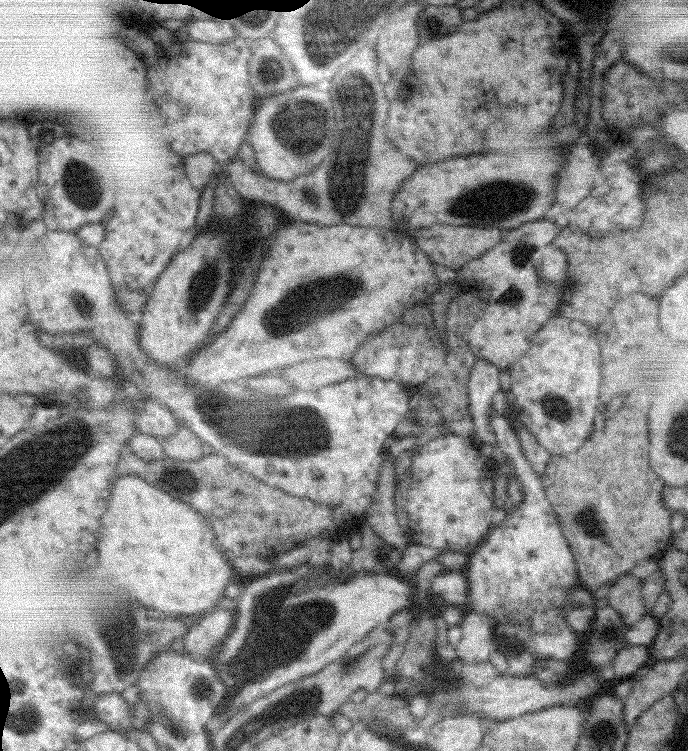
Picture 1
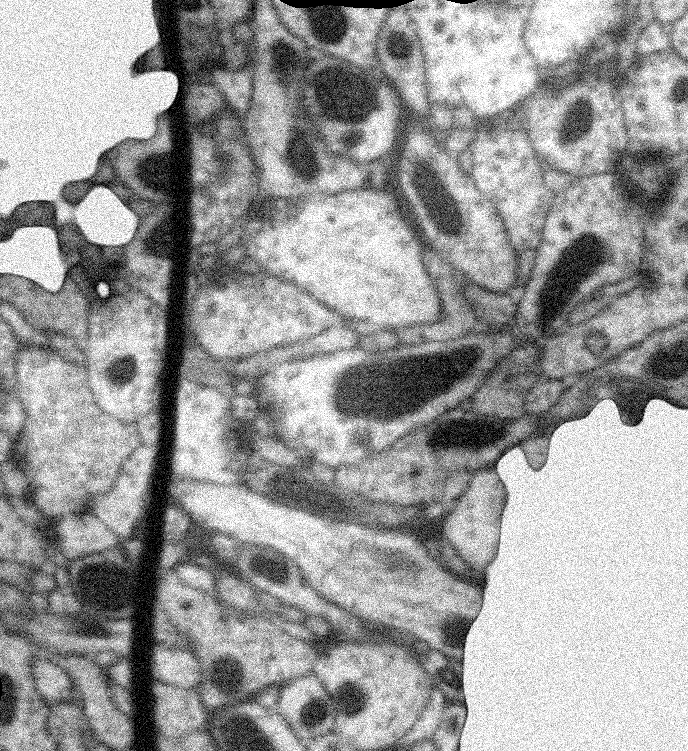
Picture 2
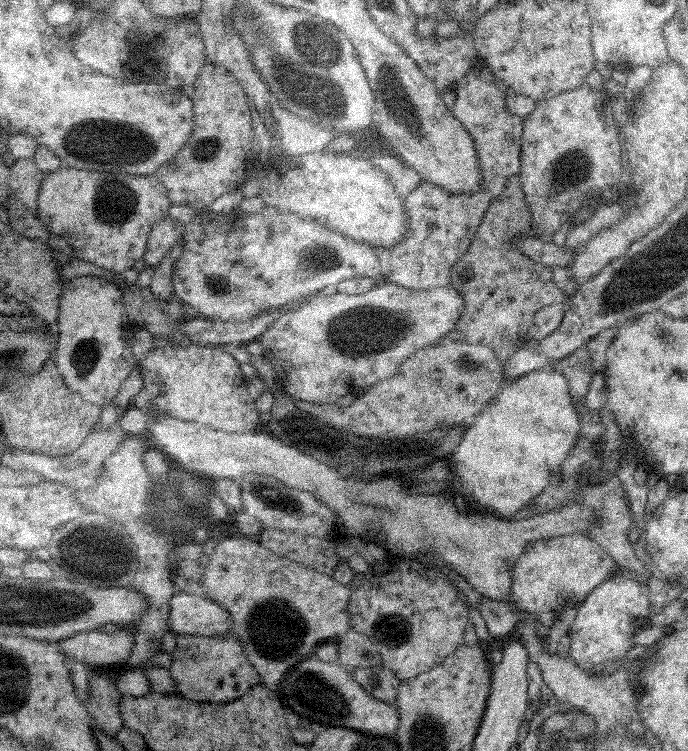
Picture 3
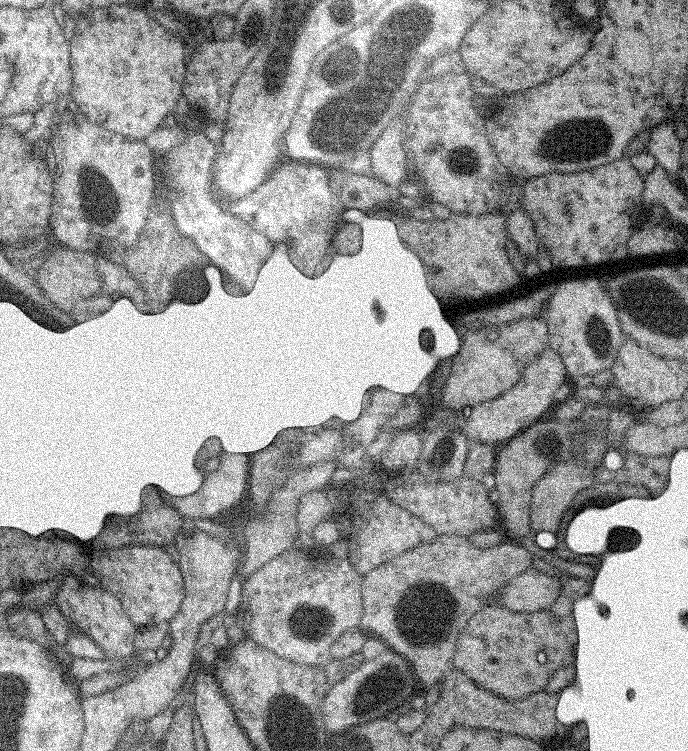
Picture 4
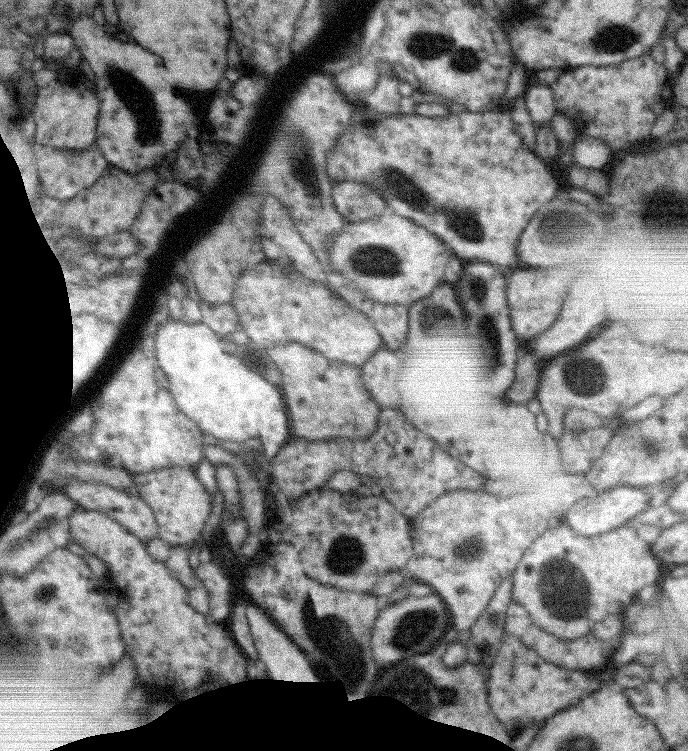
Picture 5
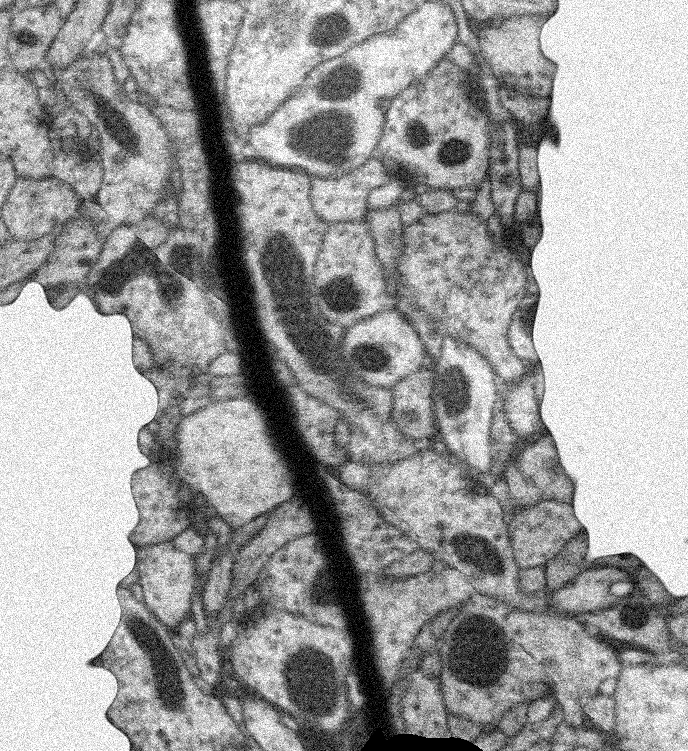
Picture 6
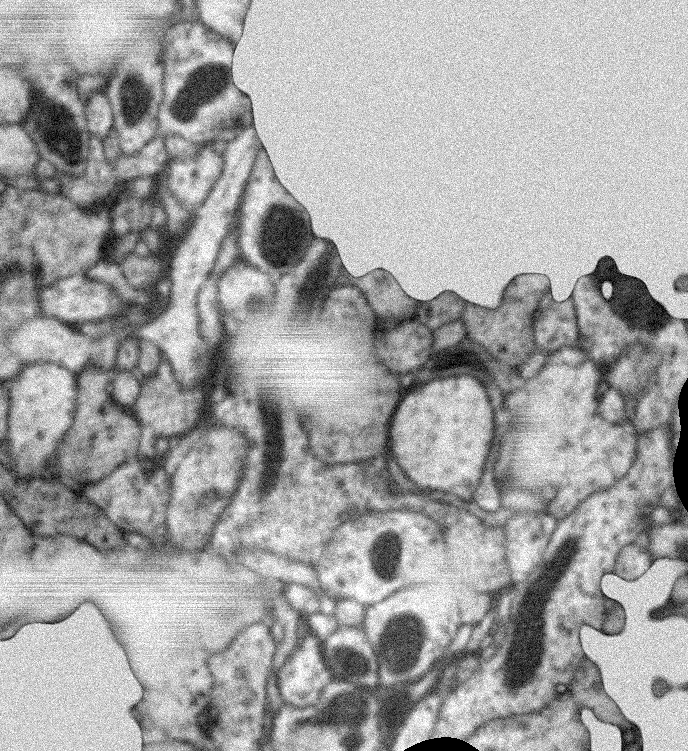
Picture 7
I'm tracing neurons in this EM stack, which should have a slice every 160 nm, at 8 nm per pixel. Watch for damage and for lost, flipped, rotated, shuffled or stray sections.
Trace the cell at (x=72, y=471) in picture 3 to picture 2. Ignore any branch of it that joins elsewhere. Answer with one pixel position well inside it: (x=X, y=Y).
(x=122, y=512)

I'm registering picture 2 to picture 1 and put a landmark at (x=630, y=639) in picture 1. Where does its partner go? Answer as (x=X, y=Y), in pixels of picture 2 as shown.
(x=80, y=598)

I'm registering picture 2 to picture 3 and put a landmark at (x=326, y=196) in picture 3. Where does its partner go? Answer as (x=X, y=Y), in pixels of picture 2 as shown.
(x=330, y=247)

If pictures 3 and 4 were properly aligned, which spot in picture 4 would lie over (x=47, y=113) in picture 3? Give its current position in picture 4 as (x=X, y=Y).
(x=614, y=110)

